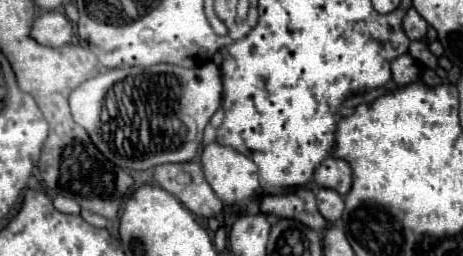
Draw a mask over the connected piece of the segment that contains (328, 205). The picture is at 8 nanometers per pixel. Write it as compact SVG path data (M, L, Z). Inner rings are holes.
M320 188L316 192L316 202L318 202L318 210L320 214L328 220L328 222L336 222L342 216L344 210L344 200L338 192L334 192L332 188Z

